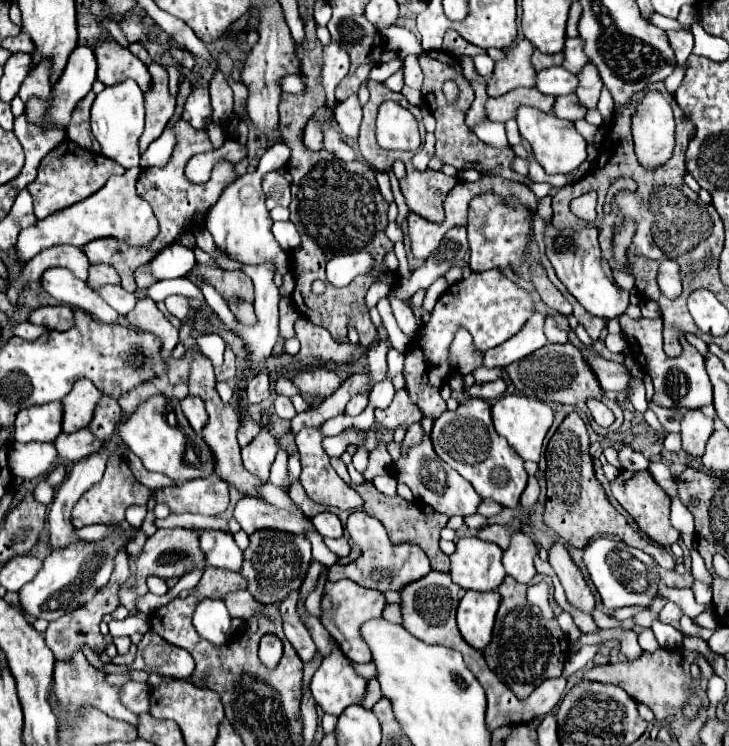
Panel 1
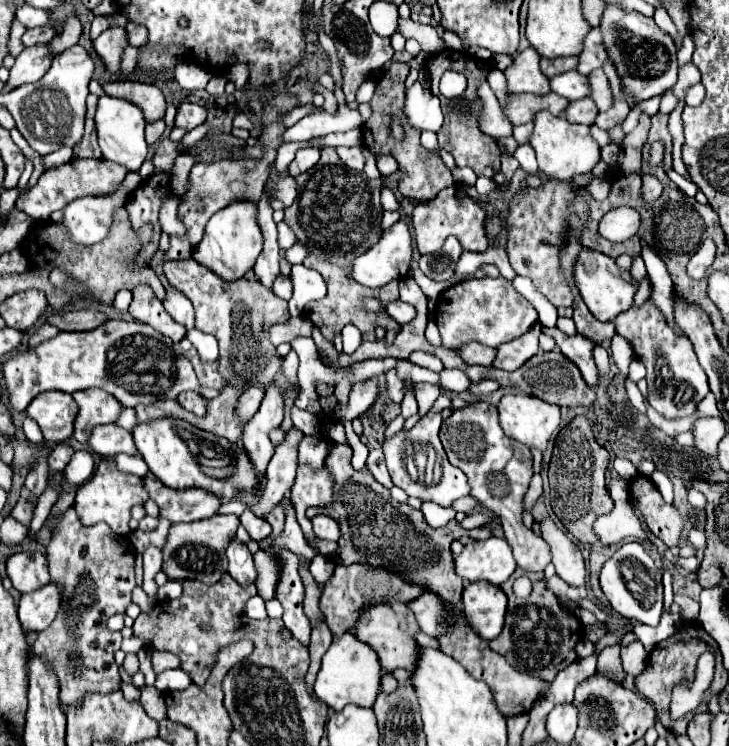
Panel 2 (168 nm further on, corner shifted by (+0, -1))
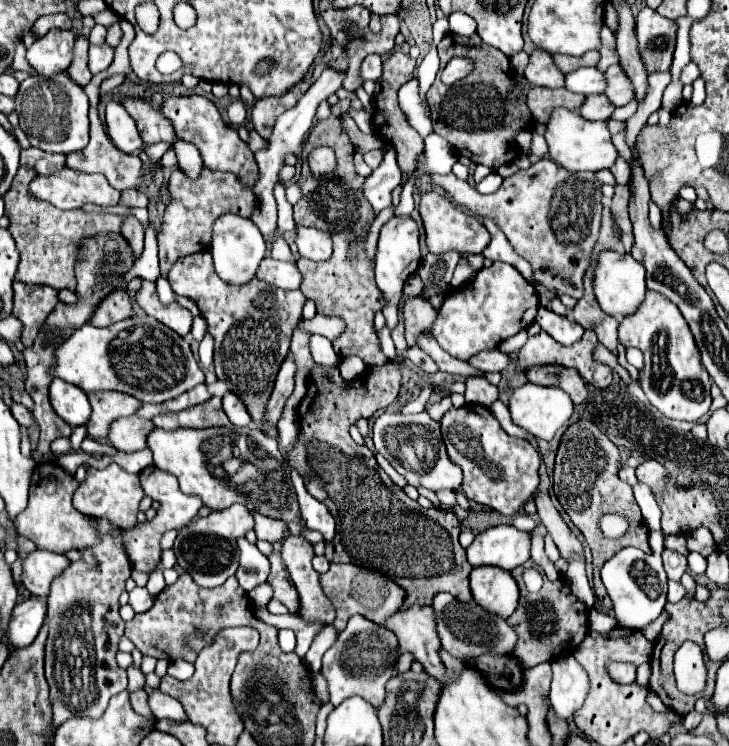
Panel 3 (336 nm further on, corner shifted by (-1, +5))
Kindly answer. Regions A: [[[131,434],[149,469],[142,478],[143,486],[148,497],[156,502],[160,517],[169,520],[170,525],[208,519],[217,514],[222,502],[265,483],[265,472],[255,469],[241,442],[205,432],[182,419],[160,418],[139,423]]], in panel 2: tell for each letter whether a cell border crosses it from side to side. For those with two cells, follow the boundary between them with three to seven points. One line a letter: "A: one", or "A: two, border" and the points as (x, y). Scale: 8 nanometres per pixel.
A: two, border (149, 472), (151, 471), (169, 487), (175, 489), (200, 487), (215, 494), (223, 501)

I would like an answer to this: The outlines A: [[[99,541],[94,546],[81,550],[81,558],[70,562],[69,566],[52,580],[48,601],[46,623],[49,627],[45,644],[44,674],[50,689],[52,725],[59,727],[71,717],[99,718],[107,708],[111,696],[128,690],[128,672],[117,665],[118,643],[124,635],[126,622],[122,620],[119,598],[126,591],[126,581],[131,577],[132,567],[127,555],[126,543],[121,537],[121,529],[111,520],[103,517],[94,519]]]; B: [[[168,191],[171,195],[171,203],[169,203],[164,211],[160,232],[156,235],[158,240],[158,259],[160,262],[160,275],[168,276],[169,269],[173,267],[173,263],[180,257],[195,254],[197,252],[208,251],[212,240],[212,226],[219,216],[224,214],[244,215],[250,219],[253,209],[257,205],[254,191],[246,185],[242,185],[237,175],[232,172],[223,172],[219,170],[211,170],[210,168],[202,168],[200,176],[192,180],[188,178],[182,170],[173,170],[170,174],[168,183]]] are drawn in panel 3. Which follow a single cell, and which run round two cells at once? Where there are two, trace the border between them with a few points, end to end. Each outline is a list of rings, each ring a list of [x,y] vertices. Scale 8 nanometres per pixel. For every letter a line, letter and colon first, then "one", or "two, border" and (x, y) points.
A: one
B: one

